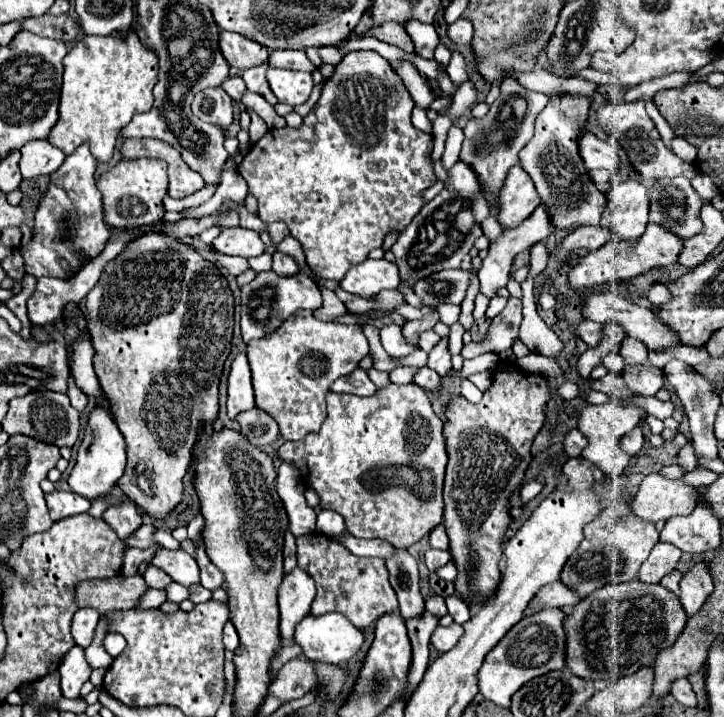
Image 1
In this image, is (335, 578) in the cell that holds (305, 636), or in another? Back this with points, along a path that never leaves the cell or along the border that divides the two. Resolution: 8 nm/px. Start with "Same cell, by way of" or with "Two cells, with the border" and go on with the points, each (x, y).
Two cells, with the border (310, 614), (316, 617), (320, 617), (320, 615), (325, 615), (326, 613), (338, 612), (344, 614), (356, 627), (360, 627), (360, 629), (364, 630)

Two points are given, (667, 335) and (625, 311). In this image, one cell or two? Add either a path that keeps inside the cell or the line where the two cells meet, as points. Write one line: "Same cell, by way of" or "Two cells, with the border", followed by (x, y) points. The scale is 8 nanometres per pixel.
Same cell, by way of (642, 329)

